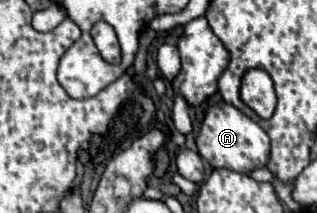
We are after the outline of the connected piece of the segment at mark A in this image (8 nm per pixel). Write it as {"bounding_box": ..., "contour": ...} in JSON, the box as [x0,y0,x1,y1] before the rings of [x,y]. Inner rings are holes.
{"bounding_box":[196,103,270,175],"contour":[[[218,103],[206,111],[196,145],[202,159],[206,159],[214,169],[226,167],[226,169],[250,175],[254,169],[266,167],[270,159],[270,139],[266,131],[228,103]]]}

